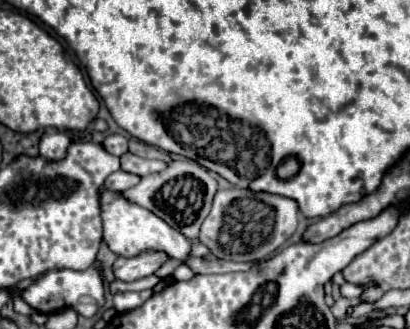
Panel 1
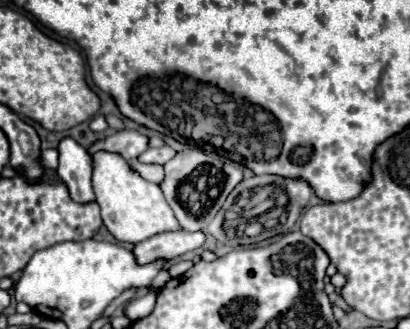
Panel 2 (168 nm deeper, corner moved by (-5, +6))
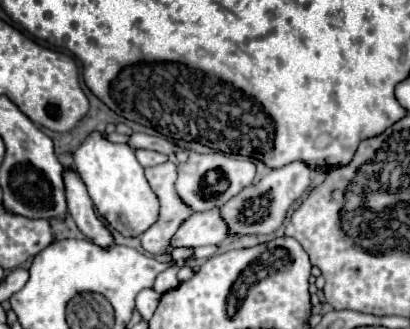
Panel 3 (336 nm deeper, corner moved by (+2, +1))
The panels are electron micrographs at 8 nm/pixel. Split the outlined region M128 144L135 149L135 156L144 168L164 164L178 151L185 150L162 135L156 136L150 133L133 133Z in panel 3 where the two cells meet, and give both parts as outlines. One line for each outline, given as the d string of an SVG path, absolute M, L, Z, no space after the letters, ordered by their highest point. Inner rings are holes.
M133 133L128 141L129 146L134 149L147 149L161 152L167 157L173 158L178 151L184 151L174 141L162 137L162 135L150 135L150 133Z
M135 149L135 156L139 161L139 164L144 168L164 164L164 162L167 162L167 160L170 159L170 157L167 157L161 152L147 149Z

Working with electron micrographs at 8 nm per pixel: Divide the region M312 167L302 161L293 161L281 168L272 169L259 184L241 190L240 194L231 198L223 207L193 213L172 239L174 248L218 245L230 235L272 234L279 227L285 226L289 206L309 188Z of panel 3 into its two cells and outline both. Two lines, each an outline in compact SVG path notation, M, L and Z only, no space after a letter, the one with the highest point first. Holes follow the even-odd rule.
M293 161L281 168L272 169L259 184L241 190L240 194L231 198L220 207L225 222L228 222L230 235L272 234L279 227L285 226L289 213L289 206L309 188L311 184L312 167L302 161Z
M220 207L193 213L172 239L174 248L218 245L230 236L228 222L225 222Z

